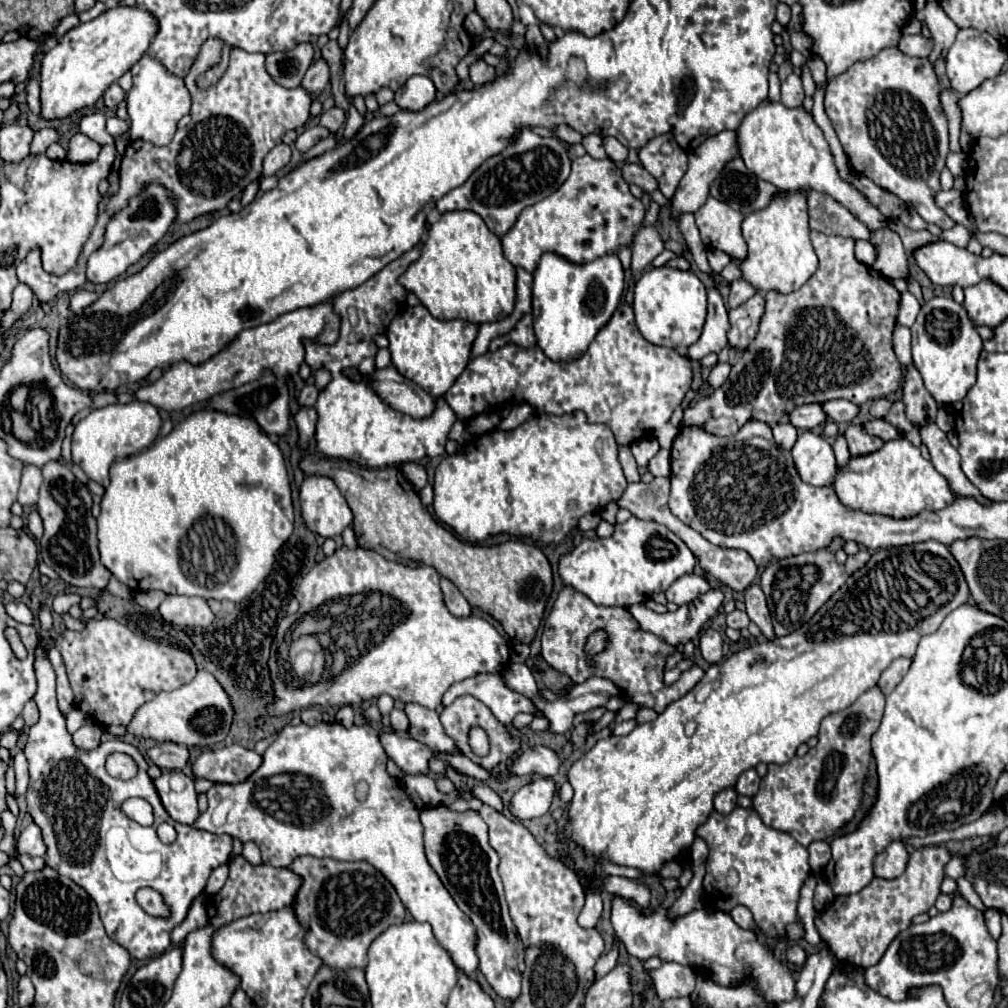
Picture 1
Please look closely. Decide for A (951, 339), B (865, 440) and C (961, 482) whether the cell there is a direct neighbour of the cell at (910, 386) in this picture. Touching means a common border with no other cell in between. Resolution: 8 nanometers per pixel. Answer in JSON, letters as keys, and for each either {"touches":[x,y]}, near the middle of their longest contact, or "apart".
{"A":{"touches":[924,384]},"B":"apart","C":{"touches":[925,424]}}

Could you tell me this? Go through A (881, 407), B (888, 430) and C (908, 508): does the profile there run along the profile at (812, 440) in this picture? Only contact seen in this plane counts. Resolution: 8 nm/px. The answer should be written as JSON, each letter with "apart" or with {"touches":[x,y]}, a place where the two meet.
{"A":"apart","B":"apart","C":{"touches":[834,475]}}

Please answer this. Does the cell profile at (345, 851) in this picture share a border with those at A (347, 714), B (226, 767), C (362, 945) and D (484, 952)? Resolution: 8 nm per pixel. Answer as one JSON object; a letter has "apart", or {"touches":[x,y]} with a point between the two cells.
{"A":{"touches":[343,724]},"B":{"touches":[245,780]},"C":{"touches":[357,861]},"D":{"touches":[448,890]}}

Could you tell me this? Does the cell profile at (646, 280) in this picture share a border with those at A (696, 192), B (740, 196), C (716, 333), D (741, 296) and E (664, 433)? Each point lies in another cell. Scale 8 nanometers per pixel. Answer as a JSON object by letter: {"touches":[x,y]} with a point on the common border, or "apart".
{"A":"apart","B":"apart","C":{"touches":[704,321]},"D":"apart","E":{"touches":[646,338]}}

